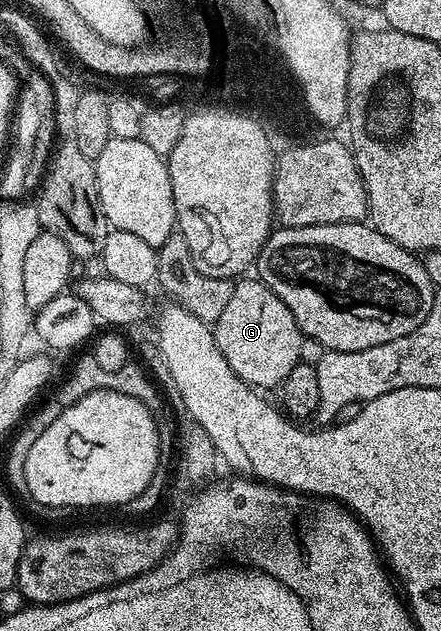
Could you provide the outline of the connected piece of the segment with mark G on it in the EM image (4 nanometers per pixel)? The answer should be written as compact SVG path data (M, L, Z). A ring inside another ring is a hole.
M258 278L242 280L240 279L235 284L233 295L229 297L229 303L221 313L221 318L215 320L213 325L215 341L225 362L229 362L231 369L245 383L256 390L267 390L263 388L271 388L274 384L275 387L282 385L285 374L289 374L289 370L293 370L293 366L300 364L302 356L299 355L303 352L305 337L297 326L293 314L289 314L289 306L285 306L285 302L281 302L281 298L277 298L277 294L273 294L273 290L269 290L267 284Z

